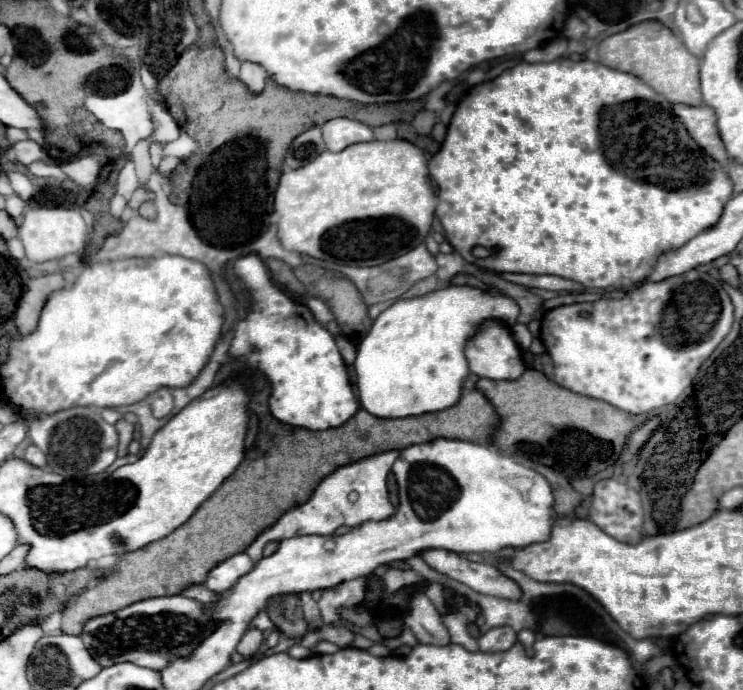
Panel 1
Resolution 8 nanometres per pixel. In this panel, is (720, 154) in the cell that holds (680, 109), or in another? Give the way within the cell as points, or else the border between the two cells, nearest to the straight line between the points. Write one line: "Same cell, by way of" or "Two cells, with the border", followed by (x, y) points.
Same cell, by way of (704, 140)

